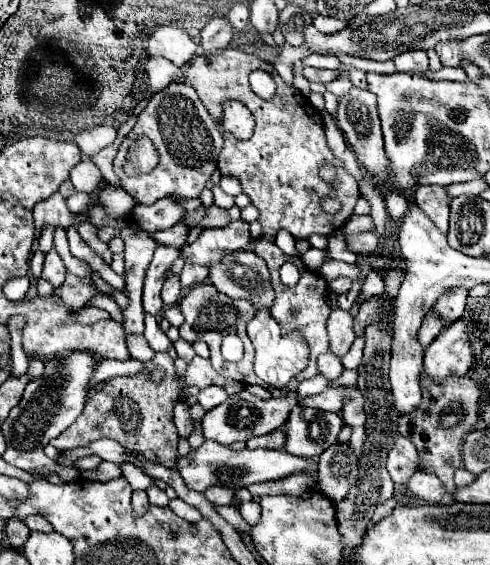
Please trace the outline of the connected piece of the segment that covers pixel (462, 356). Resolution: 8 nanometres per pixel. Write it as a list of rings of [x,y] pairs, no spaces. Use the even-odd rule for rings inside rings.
[[[463,319],[445,327],[425,349],[425,371],[443,381],[447,375],[465,375],[473,365],[473,347]]]

